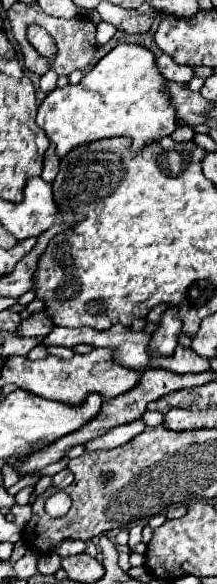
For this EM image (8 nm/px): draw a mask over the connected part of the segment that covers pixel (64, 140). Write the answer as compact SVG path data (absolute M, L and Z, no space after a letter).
M119 43L109 51L77 85L53 89L39 105L37 125L45 131L59 157L79 143L105 137L131 137L133 151L147 141L167 137L175 131L175 107L167 95L167 81L161 75L155 55L137 43Z

